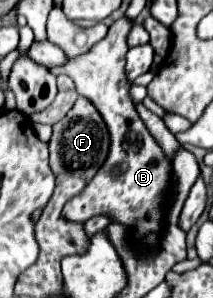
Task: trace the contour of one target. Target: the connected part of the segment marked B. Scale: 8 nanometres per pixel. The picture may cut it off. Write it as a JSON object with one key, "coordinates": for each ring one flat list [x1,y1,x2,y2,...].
{"coordinates":[[120,17,114,21,108,29,108,35,98,41,88,53,78,55,70,59,62,67,54,67,54,75,68,75,76,83,76,93,90,99,94,107,102,113,102,119,106,121,110,129,110,155,106,163,102,165,102,171,86,185,82,195,76,195,70,199,70,203,64,207,64,215,72,221,86,221,94,215,108,213,114,221,124,223,130,227,132,235,144,243,146,251,156,253,158,243,164,231,164,211,168,209,170,195,170,173,172,167,166,163,166,157,162,155,162,149,158,143,154,143,154,137,146,131,142,119,138,119,136,107,130,103,130,83,124,75,126,65,126,37,132,29,134,21,128,17]]}

